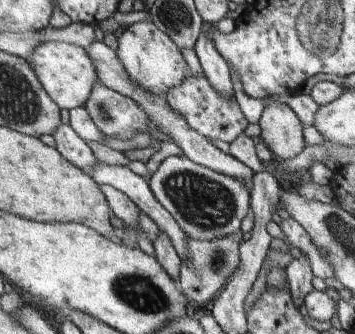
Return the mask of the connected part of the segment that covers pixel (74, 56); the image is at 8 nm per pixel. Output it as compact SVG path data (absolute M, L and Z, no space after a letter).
M43 41L32 52L31 67L35 69L40 84L47 89L48 96L66 112L84 107L95 88L98 72L84 47L66 41Z

